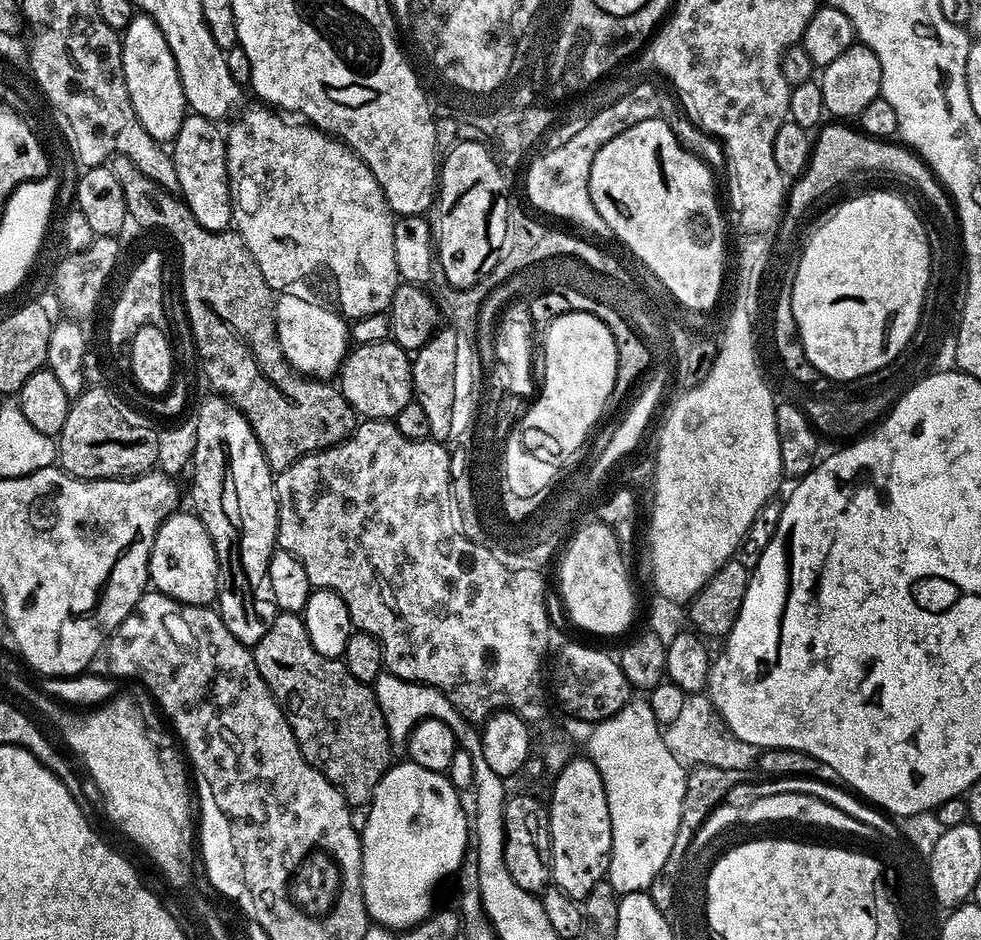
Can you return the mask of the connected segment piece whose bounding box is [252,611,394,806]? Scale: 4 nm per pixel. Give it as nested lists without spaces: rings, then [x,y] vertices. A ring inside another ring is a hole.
[[[277,611],[270,630],[266,630],[266,634],[262,634],[262,638],[252,648],[252,657],[258,666],[258,674],[262,674],[272,697],[284,711],[308,765],[318,769],[340,791],[349,805],[367,805],[378,782],[388,773],[394,760],[394,745],[388,737],[375,691],[369,685],[358,682],[358,678],[346,670],[343,659],[318,654],[310,642],[310,634],[306,634],[303,619],[294,612]]]

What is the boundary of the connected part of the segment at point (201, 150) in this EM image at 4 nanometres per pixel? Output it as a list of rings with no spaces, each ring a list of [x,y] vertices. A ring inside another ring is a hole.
[[[189,114],[182,122],[176,139],[171,141],[170,155],[178,170],[179,195],[188,205],[190,214],[211,232],[223,232],[232,224],[232,195],[228,185],[228,159],[224,149],[224,136],[213,121],[205,116]]]

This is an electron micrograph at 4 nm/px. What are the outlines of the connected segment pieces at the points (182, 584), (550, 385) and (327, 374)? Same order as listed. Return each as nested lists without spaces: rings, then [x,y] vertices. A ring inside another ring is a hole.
[[[184,511],[173,512],[158,526],[158,534],[150,550],[148,578],[155,591],[178,602],[208,606],[215,601],[218,590],[218,562],[214,542],[200,517],[191,511]]]
[[[568,312],[549,319],[546,326],[548,329],[544,332],[544,385],[539,385],[539,398],[536,408],[531,407],[532,415],[525,417],[536,422],[536,440],[532,440],[532,446],[554,454],[568,454],[576,448],[584,432],[590,434],[595,424],[601,423],[608,395],[614,386],[618,354],[610,330],[598,318],[594,318],[594,314]]]
[[[280,294],[275,297],[276,337],[287,362],[301,376],[331,381],[350,351],[350,328],[339,311],[323,308],[304,296]]]

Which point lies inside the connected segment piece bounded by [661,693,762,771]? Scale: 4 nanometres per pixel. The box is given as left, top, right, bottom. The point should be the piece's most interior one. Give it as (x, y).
(691, 738)

